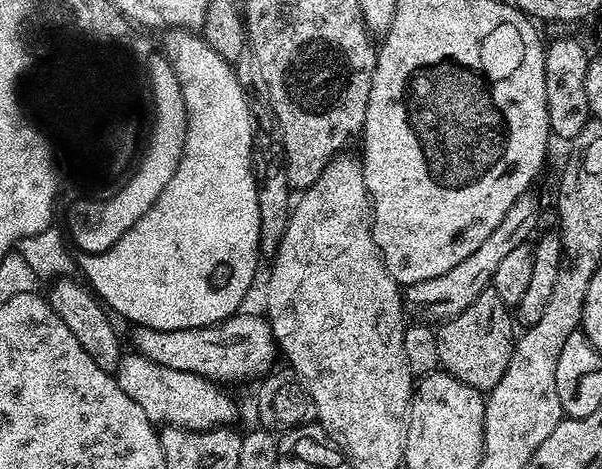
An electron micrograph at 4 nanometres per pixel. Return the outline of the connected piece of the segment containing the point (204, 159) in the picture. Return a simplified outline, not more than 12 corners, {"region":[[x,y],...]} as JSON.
{"region":[[170,30],[175,175],[80,272],[134,326],[215,326],[260,259],[234,66]]}

